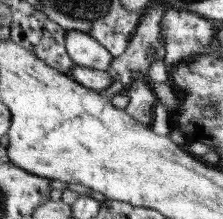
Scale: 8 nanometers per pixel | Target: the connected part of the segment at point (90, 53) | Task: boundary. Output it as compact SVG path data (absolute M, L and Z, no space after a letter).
M68 30L65 49L76 66L107 71L115 57L86 32Z

